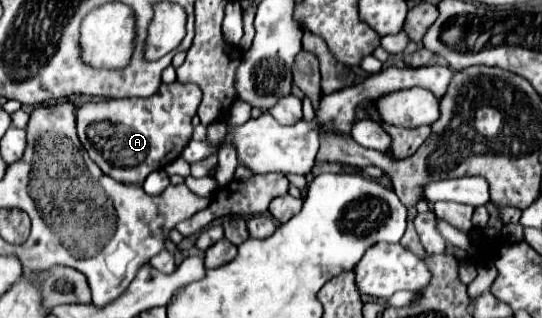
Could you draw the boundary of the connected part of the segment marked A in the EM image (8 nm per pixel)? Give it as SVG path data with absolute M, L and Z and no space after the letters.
M161 84L161 90L153 98L111 98L99 102L85 102L77 108L77 132L83 148L89 152L91 160L113 180L123 184L143 184L153 170L161 170L171 160L181 156L181 150L191 142L193 124L191 118L201 102L201 88L197 84Z

